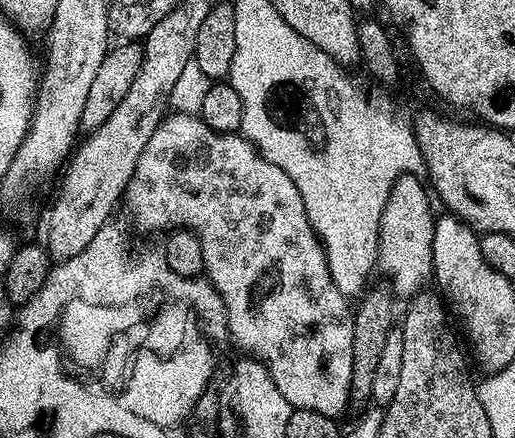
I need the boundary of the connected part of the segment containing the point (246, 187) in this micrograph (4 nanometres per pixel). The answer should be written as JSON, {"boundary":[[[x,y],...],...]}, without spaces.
{"boundary":[[[172,111],[161,121],[160,126],[150,135],[150,143],[146,143],[146,151],[138,159],[138,167],[134,167],[134,175],[126,187],[122,198],[123,208],[128,208],[132,221],[144,233],[160,233],[177,229],[187,229],[197,237],[198,243],[202,243],[202,259],[204,260],[203,272],[207,280],[218,291],[218,295],[224,304],[224,310],[228,316],[228,335],[233,346],[241,349],[241,354],[249,358],[261,361],[268,374],[274,379],[278,391],[293,409],[309,409],[318,411],[327,417],[339,418],[340,412],[349,408],[350,402],[350,375],[352,374],[352,348],[354,347],[354,327],[352,326],[353,310],[350,308],[349,298],[338,291],[334,279],[330,275],[328,260],[324,254],[324,247],[320,244],[320,238],[312,229],[310,219],[306,215],[306,207],[302,203],[302,195],[298,187],[274,163],[270,163],[260,154],[260,150],[239,132],[219,133],[211,130],[204,121],[194,113],[182,113]]]}

